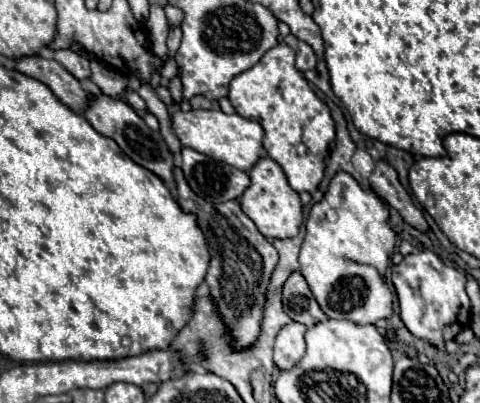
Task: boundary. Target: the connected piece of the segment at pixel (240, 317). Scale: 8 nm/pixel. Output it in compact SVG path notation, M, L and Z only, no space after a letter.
M176 165L176 193L178 203L186 213L198 215L198 225L206 235L210 247L210 267L206 275L206 283L210 293L218 305L218 313L224 317L232 337L238 347L250 347L258 333L262 321L262 307L266 301L266 287L270 275L278 263L278 253L270 241L256 229L256 225L244 215L238 201L226 203L208 203L200 199L186 183L180 165Z

